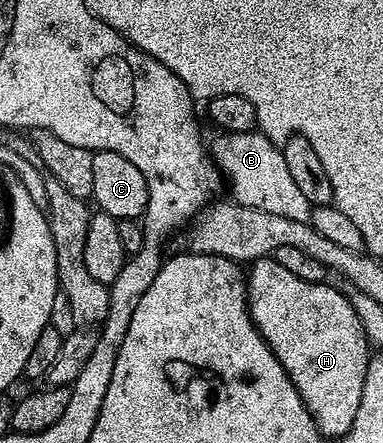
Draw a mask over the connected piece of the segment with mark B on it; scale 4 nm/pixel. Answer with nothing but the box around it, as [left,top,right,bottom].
[208,129,314,223]

